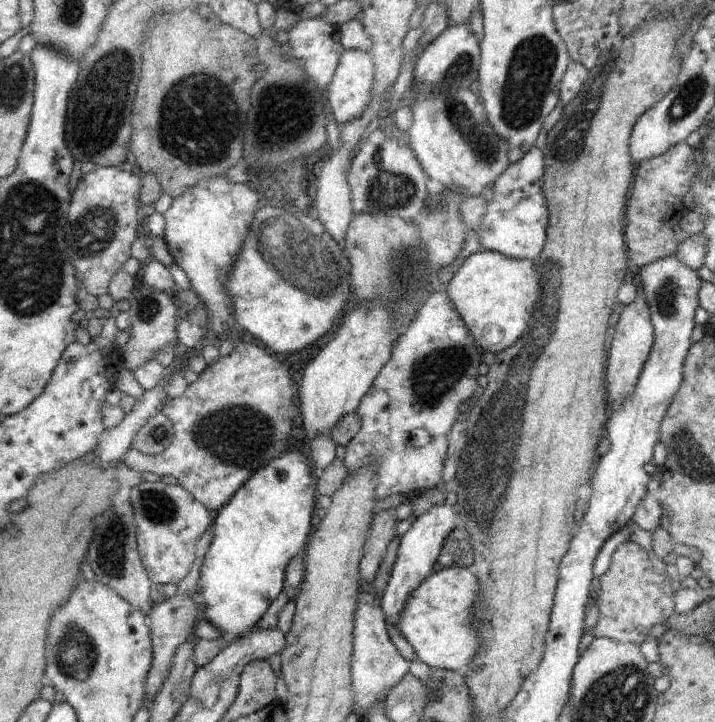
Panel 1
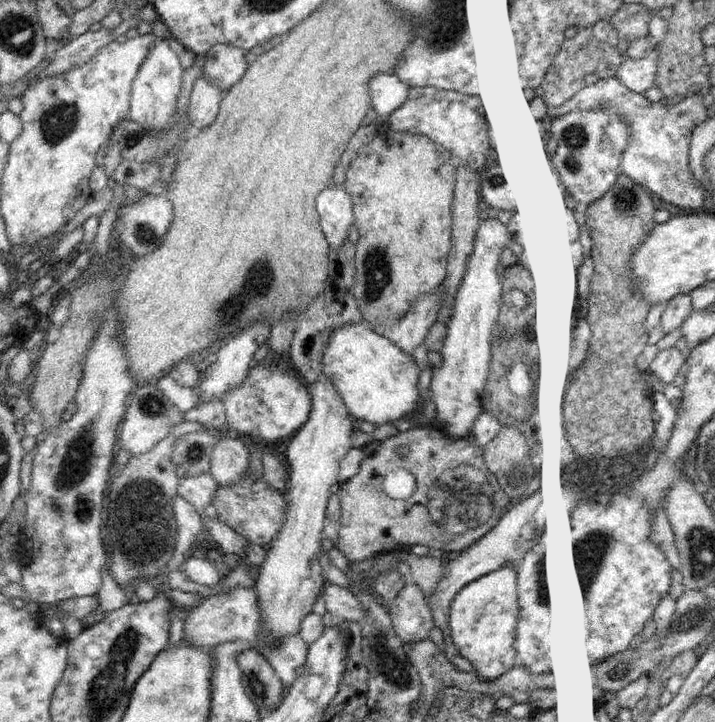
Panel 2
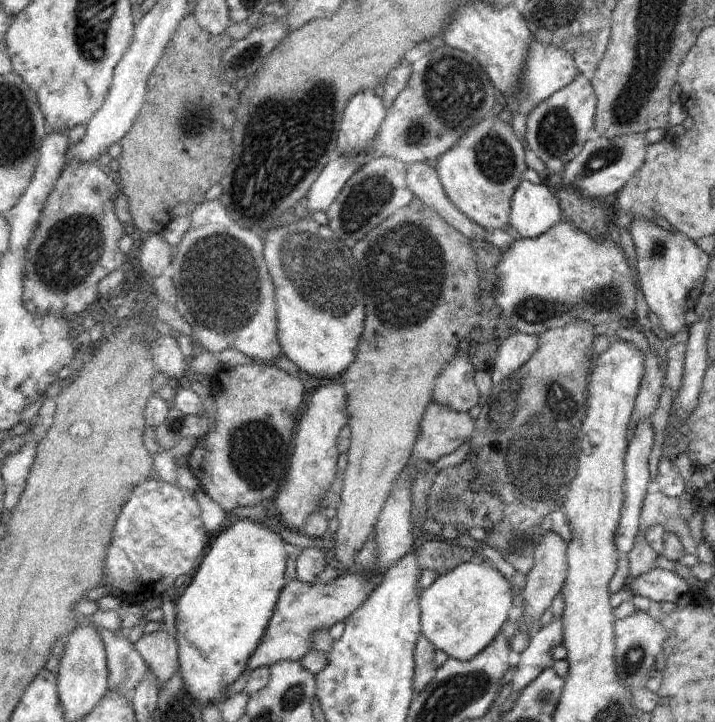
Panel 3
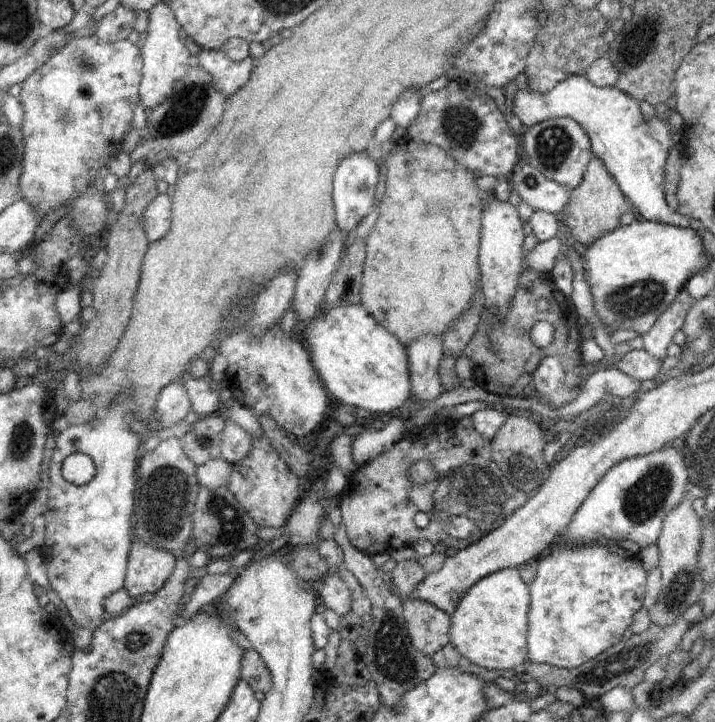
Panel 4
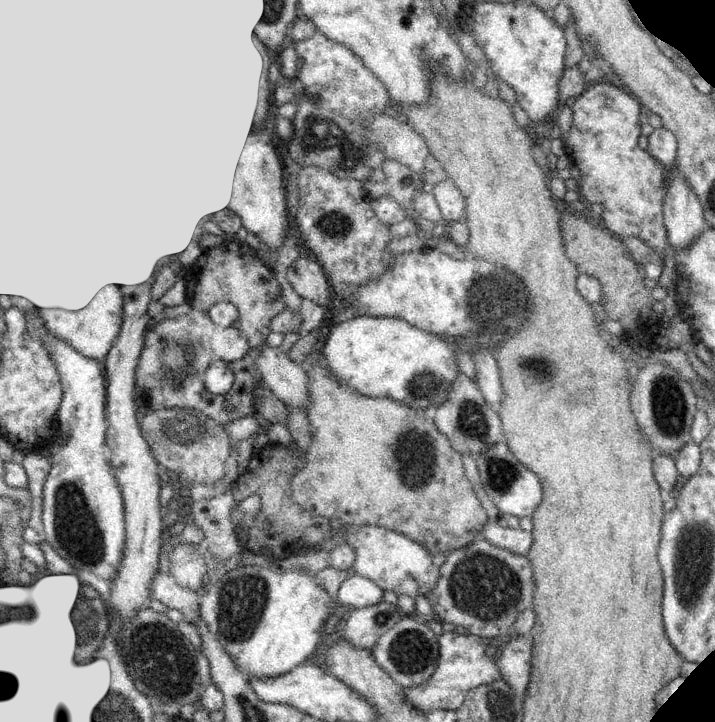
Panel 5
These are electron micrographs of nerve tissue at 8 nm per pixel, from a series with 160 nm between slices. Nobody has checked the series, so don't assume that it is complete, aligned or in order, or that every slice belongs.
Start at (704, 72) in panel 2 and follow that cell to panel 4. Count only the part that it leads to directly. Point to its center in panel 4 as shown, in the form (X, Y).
(666, 16)

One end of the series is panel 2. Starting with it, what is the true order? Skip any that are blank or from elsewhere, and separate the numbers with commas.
2, 4, 5, 3, 1

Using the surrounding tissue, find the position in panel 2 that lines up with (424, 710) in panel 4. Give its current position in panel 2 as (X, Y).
(408, 712)

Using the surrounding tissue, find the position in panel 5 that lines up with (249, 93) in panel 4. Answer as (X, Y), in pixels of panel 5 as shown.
(636, 440)

